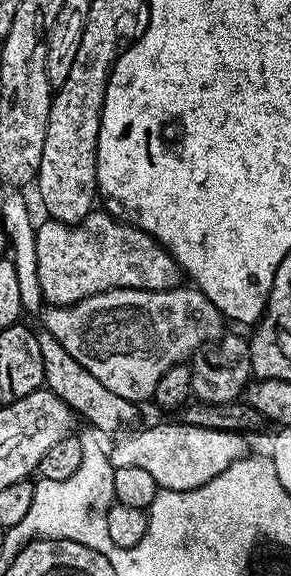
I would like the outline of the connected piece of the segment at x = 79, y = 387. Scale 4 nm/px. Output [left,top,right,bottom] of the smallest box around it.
[37,330,139,434]

